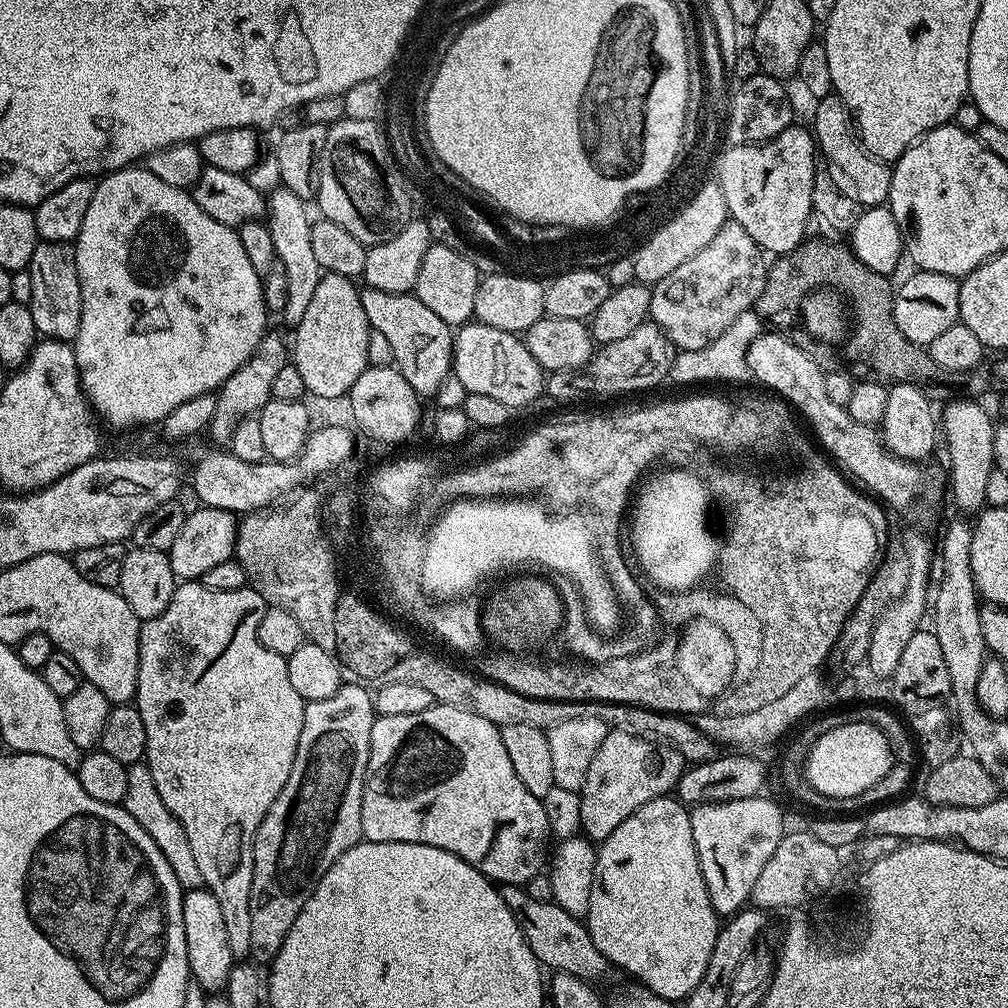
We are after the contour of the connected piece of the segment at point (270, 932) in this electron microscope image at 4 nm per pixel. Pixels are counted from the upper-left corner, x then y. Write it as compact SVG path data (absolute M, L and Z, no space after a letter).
M360 682L341 683L340 689L330 698L310 700L305 703L302 718L302 734L298 738L298 750L294 754L294 766L282 794L274 798L274 806L258 826L252 839L252 865L254 882L250 890L250 922L254 922L252 932L251 959L257 965L271 965L278 954L294 918L306 906L310 894L322 882L322 874L334 866L334 862L346 850L361 843L362 830L362 794L364 793L364 775L370 758L370 730L368 711L374 707L374 696L367 692Z

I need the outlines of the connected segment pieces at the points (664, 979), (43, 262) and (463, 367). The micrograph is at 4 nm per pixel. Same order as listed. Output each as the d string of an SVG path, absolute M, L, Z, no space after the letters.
M666 795L646 802L646 806L634 810L634 814L630 814L630 818L626 818L626 822L622 822L622 826L618 826L618 830L614 830L614 834L610 834L610 838L599 841L586 923L588 933L594 938L594 946L598 946L598 950L602 950L609 965L616 967L617 964L622 971L629 972L636 979L633 981L650 989L655 996L661 996L673 1002L679 1002L679 1000L684 1002L687 1001L690 993L696 991L706 974L706 966L710 966L710 954L714 950L718 931L718 917L710 902L710 894L706 890L706 878L702 878L702 866L698 862L698 850L694 846L692 818L689 809L681 804L679 799Z
M49 240L41 242L34 250L34 258L30 258L26 270L30 274L31 287L27 305L37 333L49 340L75 341L78 326L82 326L82 286L73 245Z
M479 322L461 324L455 329L452 342L452 372L466 386L468 392L487 394L498 402L502 402L510 410L524 408L532 404L546 392L546 373L538 362L534 362L534 354L526 350L523 339L517 333L506 330L494 330L494 326L486 326Z

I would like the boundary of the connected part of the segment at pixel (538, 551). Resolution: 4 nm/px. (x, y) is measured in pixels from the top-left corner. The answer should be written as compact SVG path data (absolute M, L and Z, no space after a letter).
M463 498L453 500L447 505L431 521L430 527L427 529L426 543L423 545L424 557L424 585L430 590L430 594L437 601L449 602L455 601L457 598L463 597L463 592L468 592L483 576L488 576L491 572L500 572L503 568L512 568L515 564L520 564L525 560L528 564L541 564L544 568L549 568L552 572L557 572L560 576L565 576L568 580L573 580L576 583L575 590L584 604L585 613L592 624L604 624L608 628L612 628L612 624L616 624L616 604L612 604L612 592L608 592L608 584L604 584L604 576L600 576L600 567L597 565L597 555L595 553L596 544L592 540L592 532L588 529L588 524L579 516L579 511L568 510L565 516L555 516L552 512L544 512L544 508L539 504L539 499L536 498Z

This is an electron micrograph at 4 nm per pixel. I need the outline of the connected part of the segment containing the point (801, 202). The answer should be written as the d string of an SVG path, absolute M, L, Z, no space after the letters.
M793 126L782 130L768 144L767 148L740 148L728 156L726 171L724 171L724 186L728 195L730 214L733 221L758 242L768 254L783 254L794 251L799 244L805 243L804 231L808 228L808 219L813 219L812 191L814 182L818 179L816 172L816 160L818 161L818 149L816 137L807 127Z

